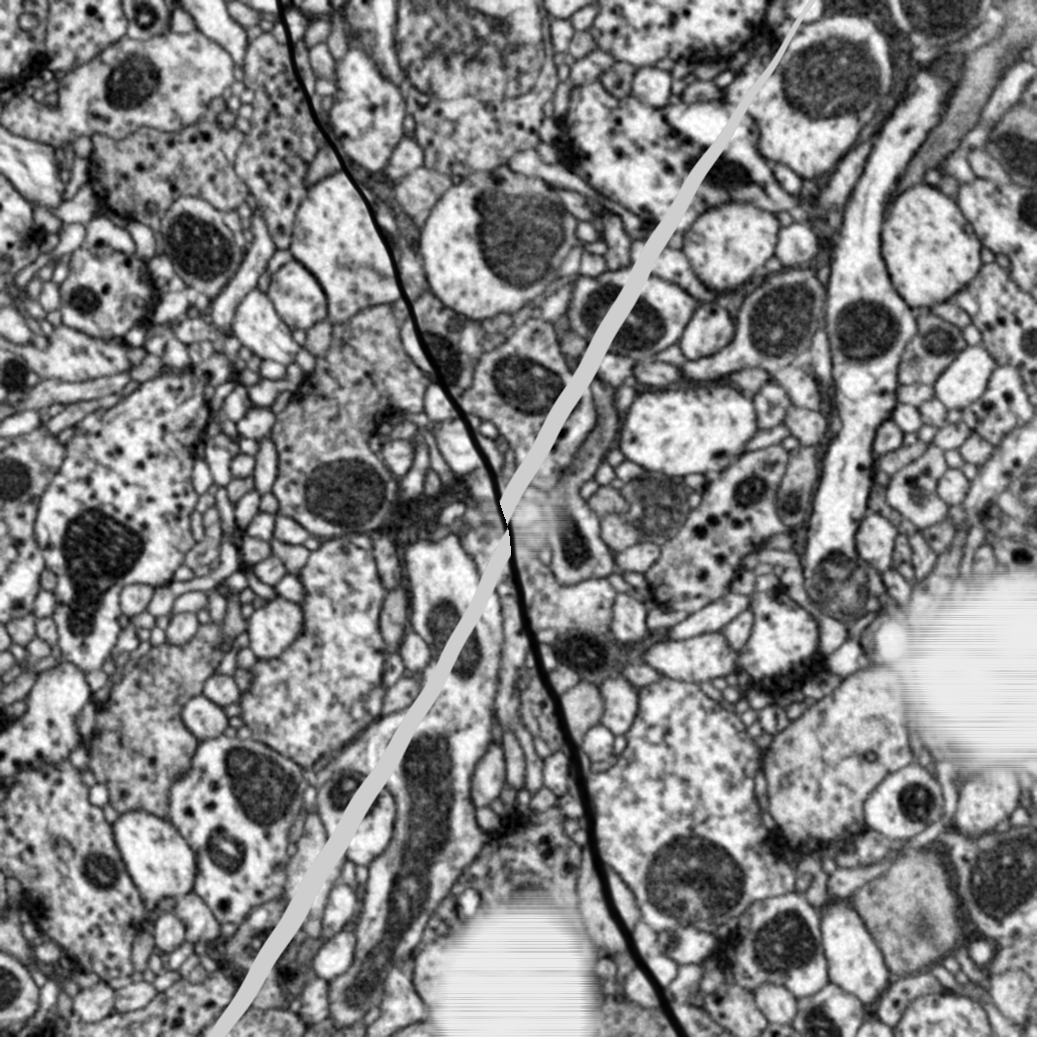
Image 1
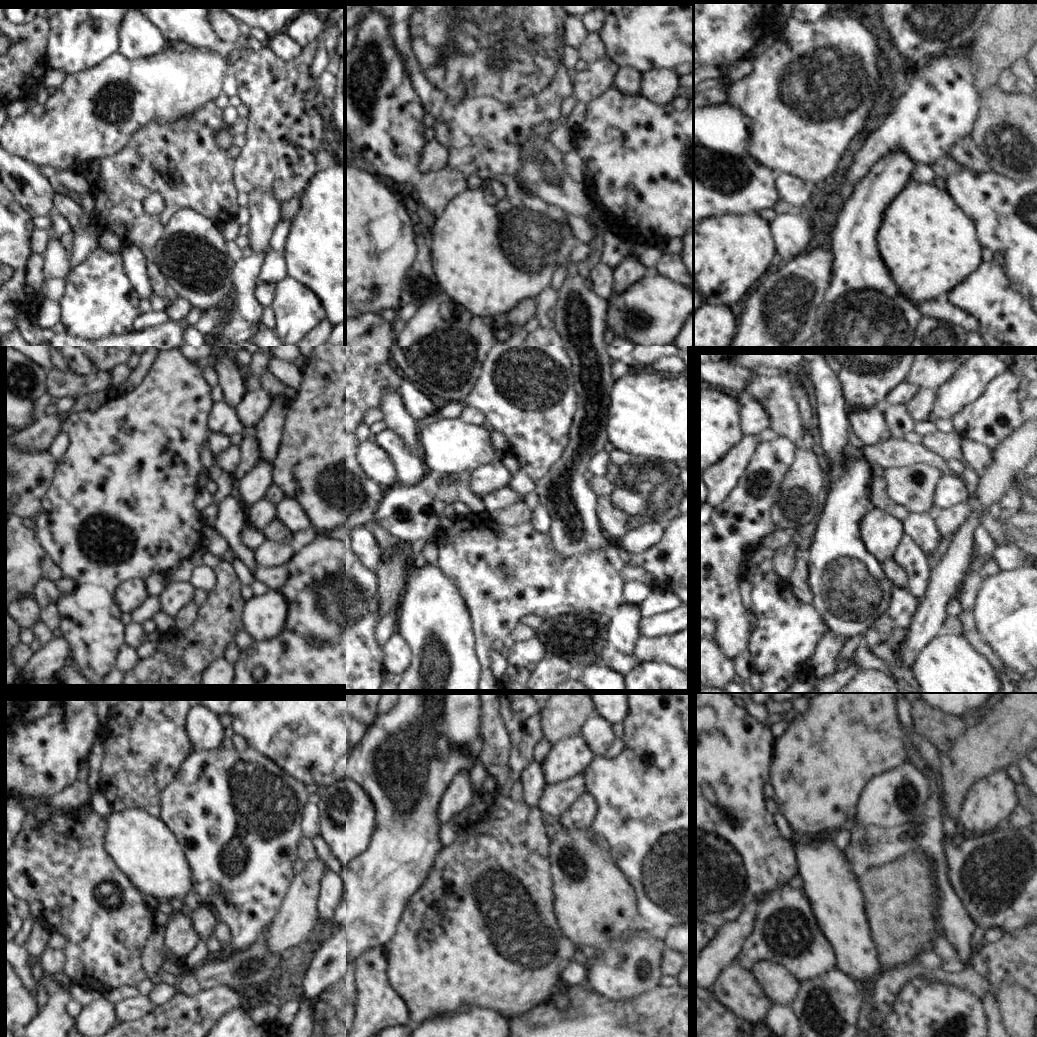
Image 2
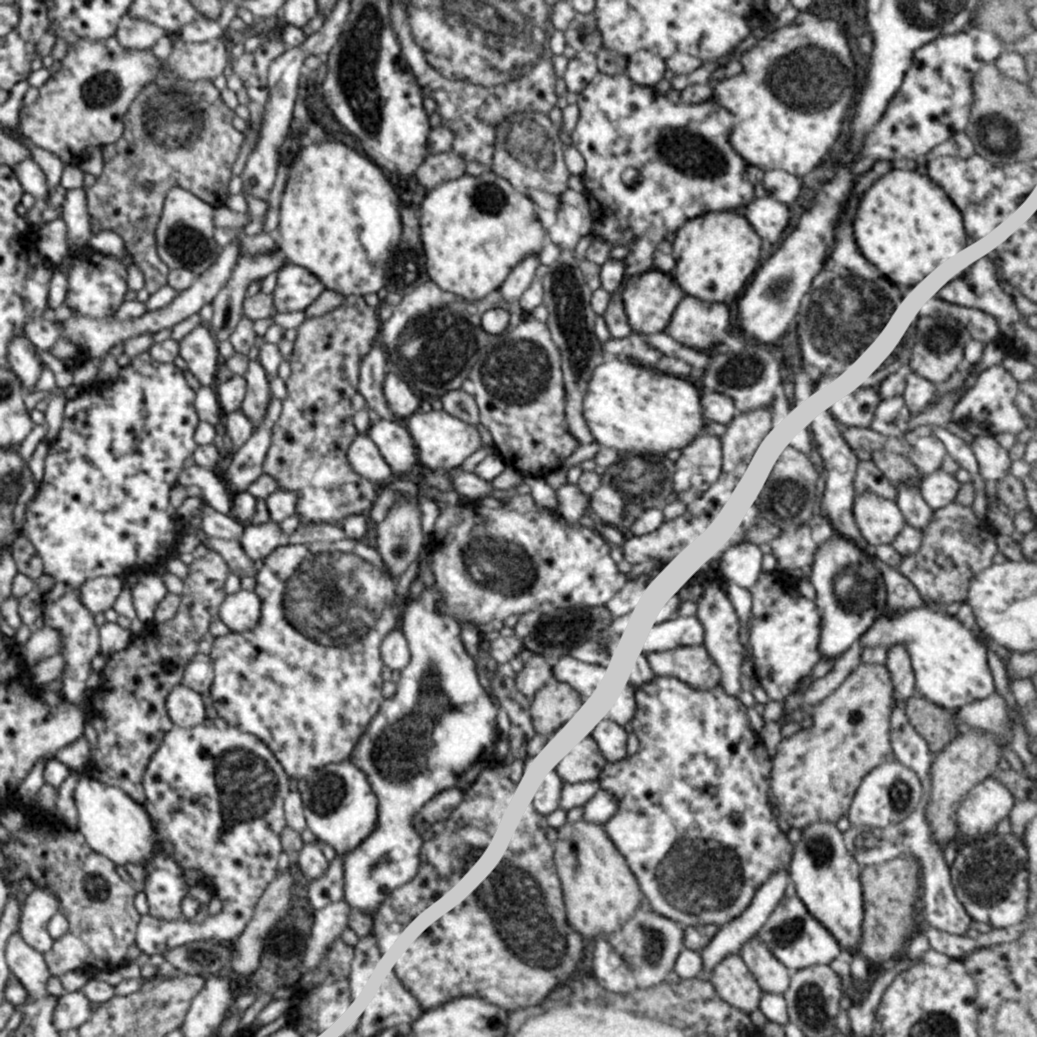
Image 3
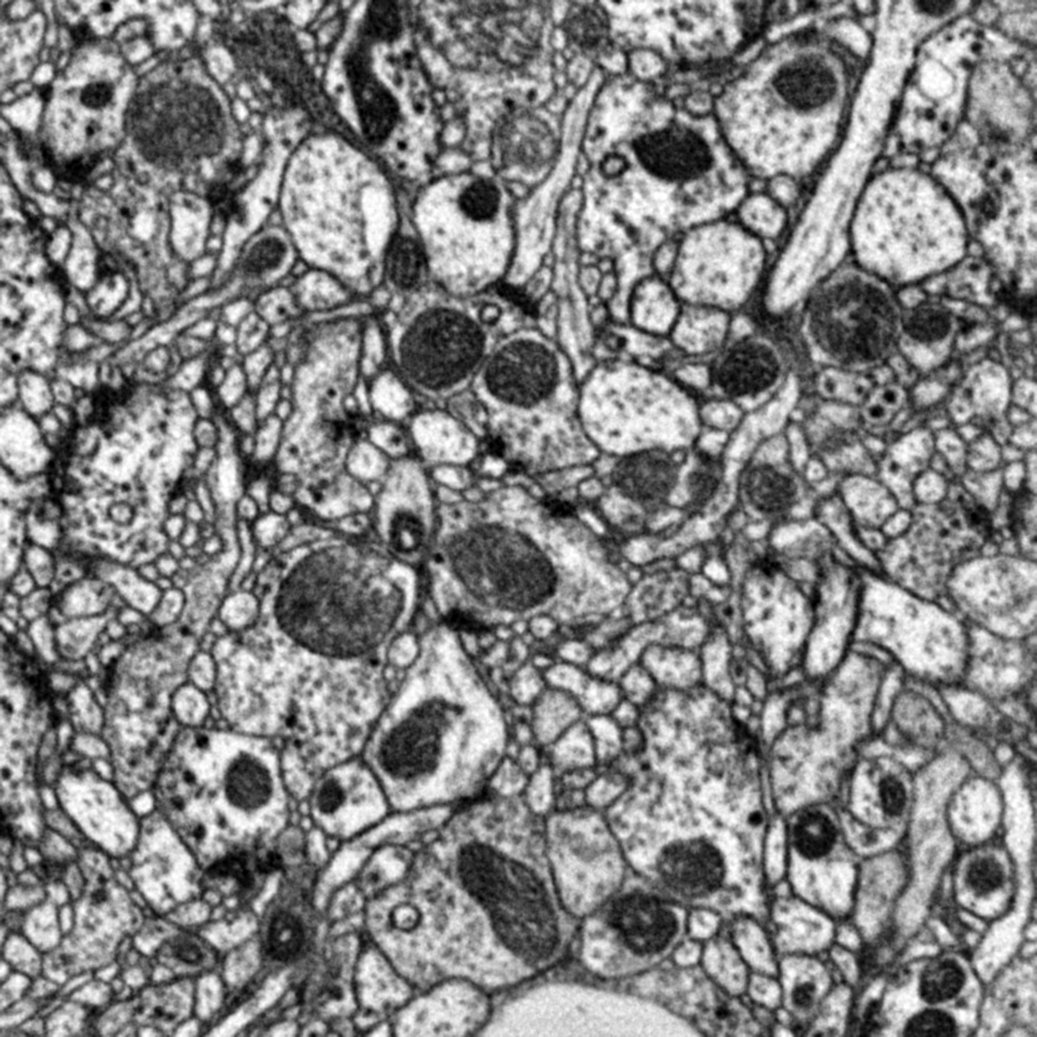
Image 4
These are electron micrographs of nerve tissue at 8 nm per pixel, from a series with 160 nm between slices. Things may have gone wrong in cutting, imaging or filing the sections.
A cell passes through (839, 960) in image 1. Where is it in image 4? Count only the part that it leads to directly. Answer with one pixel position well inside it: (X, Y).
(821, 867)

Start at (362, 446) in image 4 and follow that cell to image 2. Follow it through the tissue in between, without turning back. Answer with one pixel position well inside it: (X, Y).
(376, 463)

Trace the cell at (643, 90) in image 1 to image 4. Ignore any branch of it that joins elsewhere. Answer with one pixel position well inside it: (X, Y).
(646, 66)

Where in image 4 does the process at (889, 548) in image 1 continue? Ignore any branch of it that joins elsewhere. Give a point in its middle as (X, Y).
(869, 502)

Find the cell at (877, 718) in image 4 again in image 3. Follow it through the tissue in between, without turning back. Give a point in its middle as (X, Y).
(898, 662)

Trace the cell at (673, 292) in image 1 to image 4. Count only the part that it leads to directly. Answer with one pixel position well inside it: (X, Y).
(655, 308)

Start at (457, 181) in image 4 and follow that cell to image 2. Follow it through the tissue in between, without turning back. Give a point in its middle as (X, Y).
(486, 262)

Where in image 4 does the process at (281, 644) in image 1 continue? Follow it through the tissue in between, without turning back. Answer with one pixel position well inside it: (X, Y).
(240, 610)

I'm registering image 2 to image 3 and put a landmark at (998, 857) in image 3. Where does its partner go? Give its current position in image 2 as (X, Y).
(1002, 858)

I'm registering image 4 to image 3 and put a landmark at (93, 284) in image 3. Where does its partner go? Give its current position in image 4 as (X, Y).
(102, 292)

